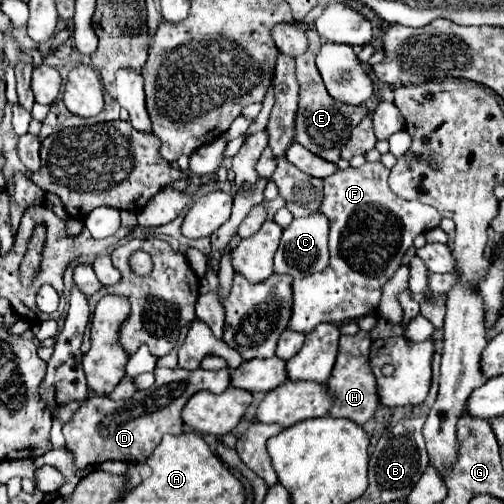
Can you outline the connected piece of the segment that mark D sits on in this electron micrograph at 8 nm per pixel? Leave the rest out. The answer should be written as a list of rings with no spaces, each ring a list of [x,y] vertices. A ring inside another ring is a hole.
[[[156,367],[156,381],[150,389],[134,393],[132,399],[126,403],[112,403],[102,405],[102,397],[92,395],[88,397],[86,405],[78,409],[78,413],[64,425],[66,447],[76,455],[76,467],[84,469],[88,465],[100,465],[104,461],[126,461],[138,463],[146,461],[154,447],[160,443],[162,435],[180,435],[184,423],[180,419],[182,407],[186,401],[198,391],[212,391],[222,393],[230,385],[228,369],[220,371],[186,371],[176,367],[174,369]]]

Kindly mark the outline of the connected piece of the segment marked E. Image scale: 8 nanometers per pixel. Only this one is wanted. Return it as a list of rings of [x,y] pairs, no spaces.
[[[308,31],[308,49],[302,57],[296,59],[296,77],[300,83],[300,101],[298,101],[298,113],[296,113],[296,141],[306,147],[308,151],[316,153],[318,157],[336,163],[340,159],[340,149],[348,141],[352,125],[358,125],[366,115],[368,107],[366,105],[346,105],[340,101],[334,101],[324,87],[324,81],[316,69],[316,55],[320,51],[322,39],[314,33]]]

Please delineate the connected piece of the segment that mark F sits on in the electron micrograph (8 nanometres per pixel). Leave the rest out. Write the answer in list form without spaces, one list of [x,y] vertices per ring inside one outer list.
[[[376,161],[376,163],[364,163],[360,169],[348,167],[344,171],[336,171],[330,177],[324,177],[322,181],[324,197],[320,203],[320,211],[330,221],[330,239],[328,239],[330,261],[324,271],[292,281],[294,301],[292,301],[292,317],[288,325],[290,331],[310,333],[318,323],[356,321],[364,315],[376,313],[380,301],[380,289],[400,267],[402,255],[412,245],[414,237],[426,233],[428,229],[434,229],[440,223],[440,213],[434,207],[396,197],[388,187],[388,173],[390,171],[380,161]]]

